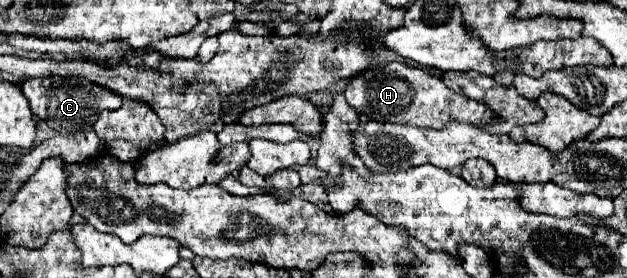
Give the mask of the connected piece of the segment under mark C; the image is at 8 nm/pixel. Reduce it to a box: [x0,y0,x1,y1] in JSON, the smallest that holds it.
[21,78,123,134]

